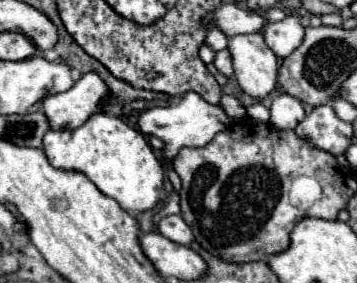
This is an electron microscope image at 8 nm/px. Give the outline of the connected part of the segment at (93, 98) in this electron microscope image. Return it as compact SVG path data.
M88 72L70 90L48 96L42 112L48 116L54 130L78 128L90 116L104 112L102 98L106 96L110 96L108 84L96 72Z

